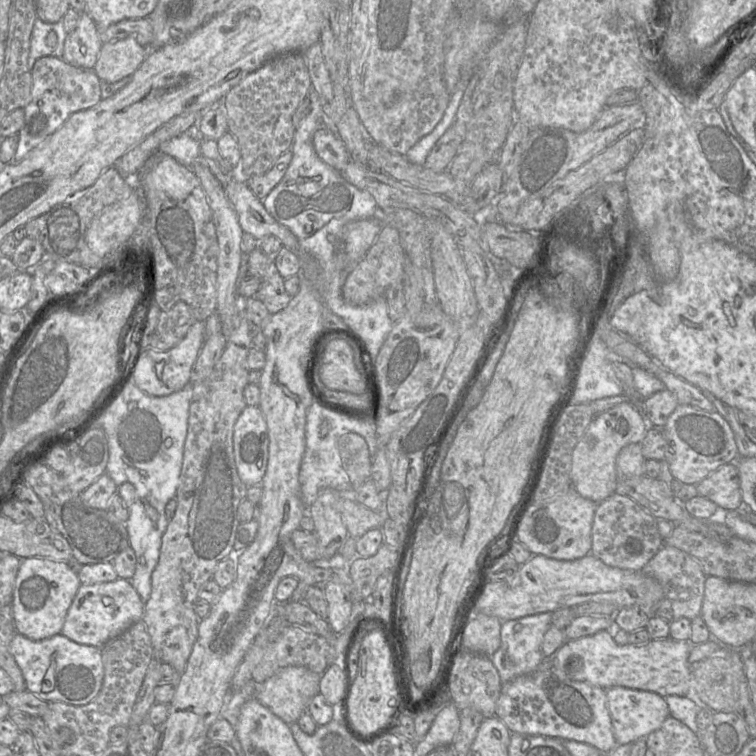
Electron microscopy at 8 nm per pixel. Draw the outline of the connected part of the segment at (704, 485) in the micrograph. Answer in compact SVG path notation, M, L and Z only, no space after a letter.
M736 461L720 466L696 484L697 493L714 502L721 511L744 509Z

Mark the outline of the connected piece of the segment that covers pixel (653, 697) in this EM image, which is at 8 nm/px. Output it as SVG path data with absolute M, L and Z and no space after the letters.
M614 686L605 689L612 731L618 745L632 744L659 729L670 715L665 698L657 693Z

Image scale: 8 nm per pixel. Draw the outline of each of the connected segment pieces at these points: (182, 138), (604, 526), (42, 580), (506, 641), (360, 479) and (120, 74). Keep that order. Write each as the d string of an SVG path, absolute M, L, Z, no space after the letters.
M193 126L186 133L163 143L153 158L169 155L180 164L191 168L195 162L200 160L201 138L199 130Z
M613 493L598 503L592 524L591 555L606 565L641 571L662 545L663 539L657 528L657 518L630 497Z
M45 558L21 559L13 591L13 618L16 633L42 640L61 633L68 609L81 582L67 563Z
M546 612L502 622L500 648L489 657L498 671L502 684L536 671L547 660L541 651L541 645L544 634L552 626L551 620L552 612Z
M346 433L337 440L341 465L353 489L371 478L372 462L365 440L356 433Z
M132 37L104 43L94 66L94 72L103 82L119 82L132 76L147 54L148 48L140 45Z

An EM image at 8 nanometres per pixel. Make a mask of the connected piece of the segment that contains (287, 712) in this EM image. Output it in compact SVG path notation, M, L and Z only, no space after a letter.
M288 666L258 685L255 698L274 715L291 725L298 722L299 718L307 712L311 700L319 694L321 676L304 666Z

